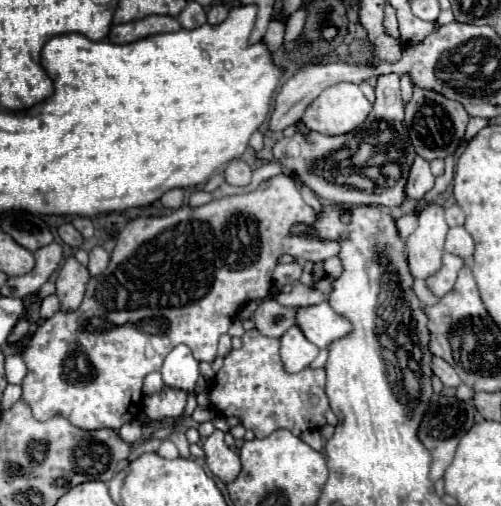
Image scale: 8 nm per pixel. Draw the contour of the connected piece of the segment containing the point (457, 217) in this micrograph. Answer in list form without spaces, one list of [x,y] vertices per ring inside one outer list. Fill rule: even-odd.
[[[458,204],[446,208],[446,222],[448,222],[448,226],[462,226],[464,224],[464,212]]]

